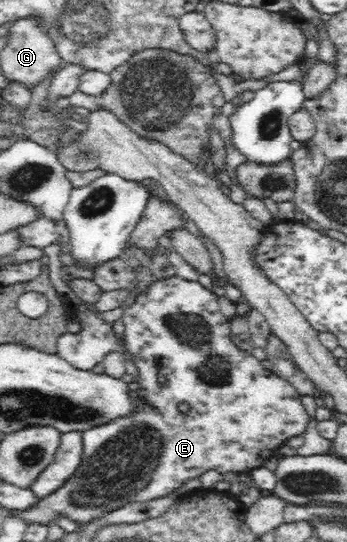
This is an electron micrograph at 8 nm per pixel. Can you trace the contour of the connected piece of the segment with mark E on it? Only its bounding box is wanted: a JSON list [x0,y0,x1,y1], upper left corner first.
[18,276,310,524]

